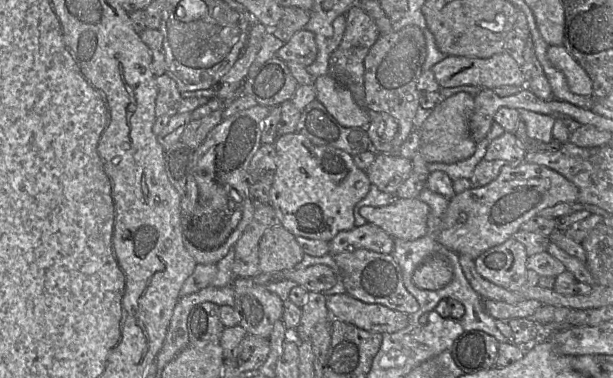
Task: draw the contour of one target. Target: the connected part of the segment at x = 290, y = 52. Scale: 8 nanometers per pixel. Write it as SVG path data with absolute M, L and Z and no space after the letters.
M305 28L297 31L277 52L284 62L295 62L305 67L311 65L317 57L317 45L314 34Z

